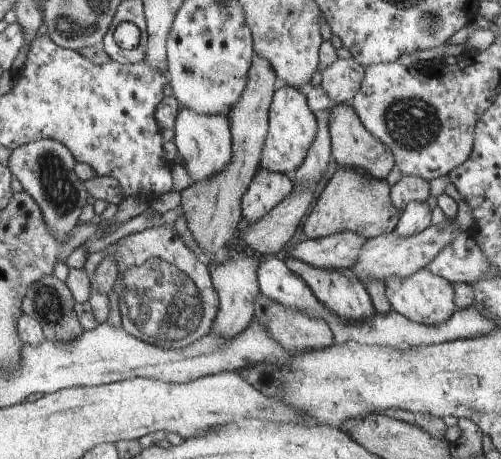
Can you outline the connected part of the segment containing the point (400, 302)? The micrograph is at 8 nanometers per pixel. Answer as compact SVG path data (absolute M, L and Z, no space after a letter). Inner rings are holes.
M423 269L412 277L391 277L386 282L386 295L393 310L403 317L423 325L441 325L456 313L456 291L453 284L429 269Z

